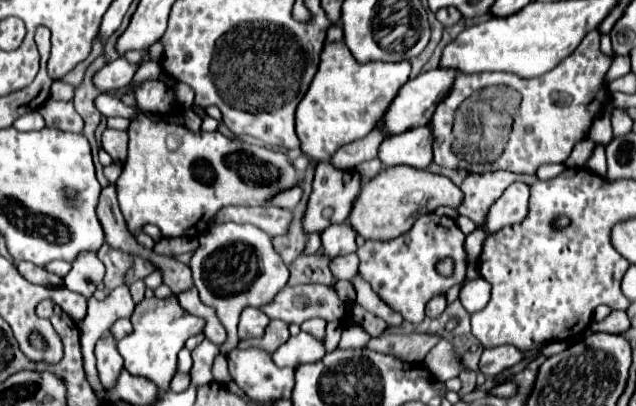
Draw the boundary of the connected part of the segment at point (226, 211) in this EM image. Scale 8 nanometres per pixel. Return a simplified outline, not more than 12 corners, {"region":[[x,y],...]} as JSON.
{"region":[[223,207],[215,223],[251,223],[267,235],[287,231],[291,211],[265,207]]}

